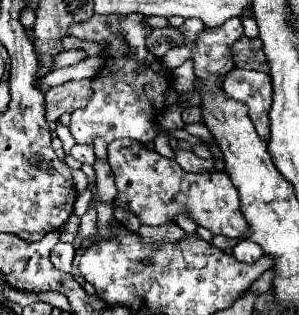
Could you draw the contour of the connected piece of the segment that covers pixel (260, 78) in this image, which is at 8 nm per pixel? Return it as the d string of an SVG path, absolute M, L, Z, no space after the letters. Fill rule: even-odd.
M233 68L225 80L223 90L227 96L241 100L249 106L249 118L257 128L257 134L267 142L269 140L269 108L271 108L271 80L265 72Z

